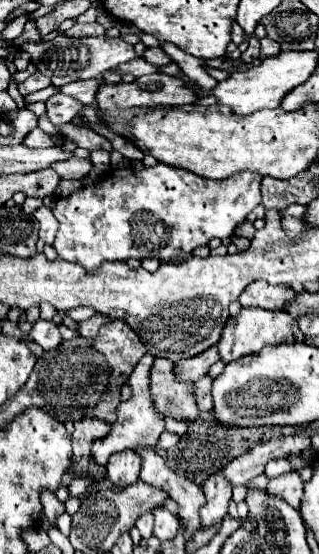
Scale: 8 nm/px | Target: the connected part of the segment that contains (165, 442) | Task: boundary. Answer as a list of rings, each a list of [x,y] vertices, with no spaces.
[[[163,432],[158,440],[155,450],[168,450],[171,447],[175,447],[179,442],[180,437],[170,433],[170,432]]]

